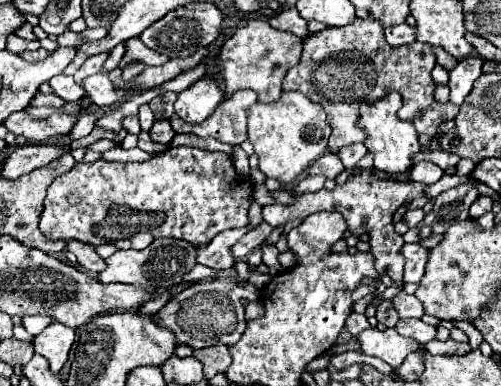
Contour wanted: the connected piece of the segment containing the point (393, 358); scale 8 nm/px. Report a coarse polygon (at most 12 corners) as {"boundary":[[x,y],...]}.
{"boundary":[[368,329],[360,335],[362,352],[398,368],[418,351],[414,339],[396,329]]}

